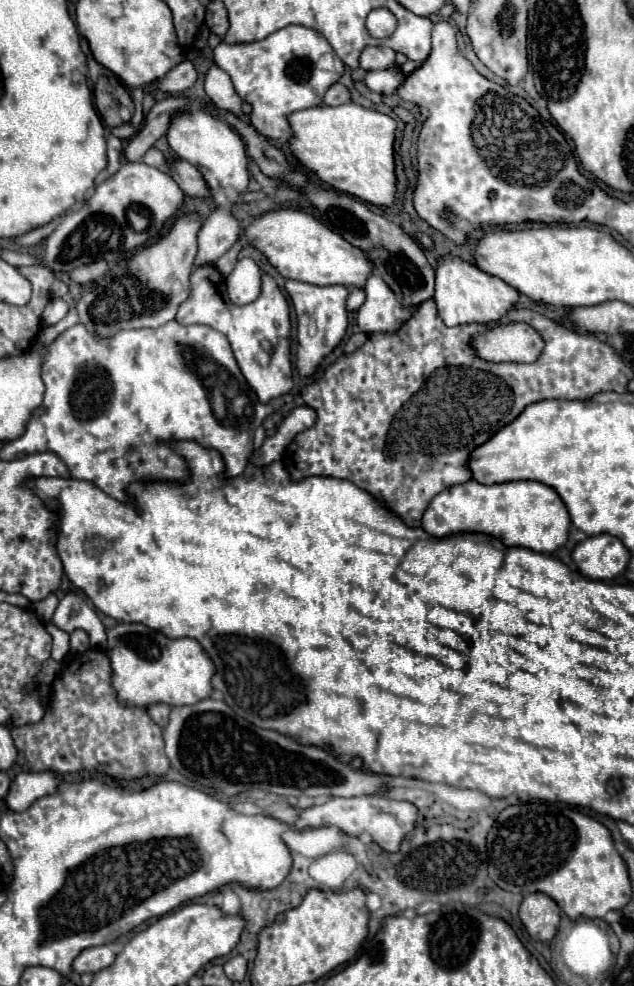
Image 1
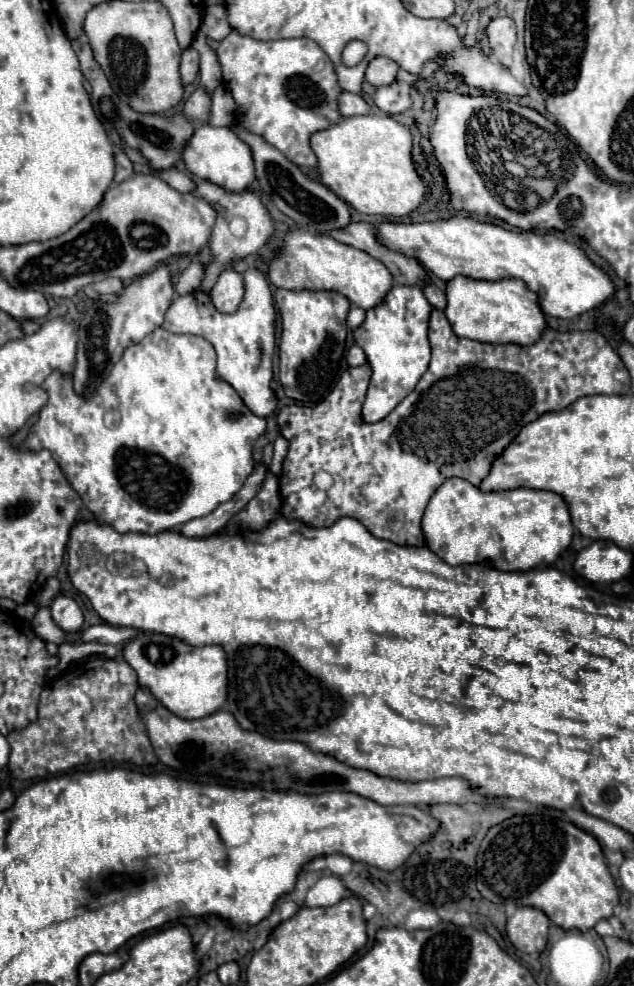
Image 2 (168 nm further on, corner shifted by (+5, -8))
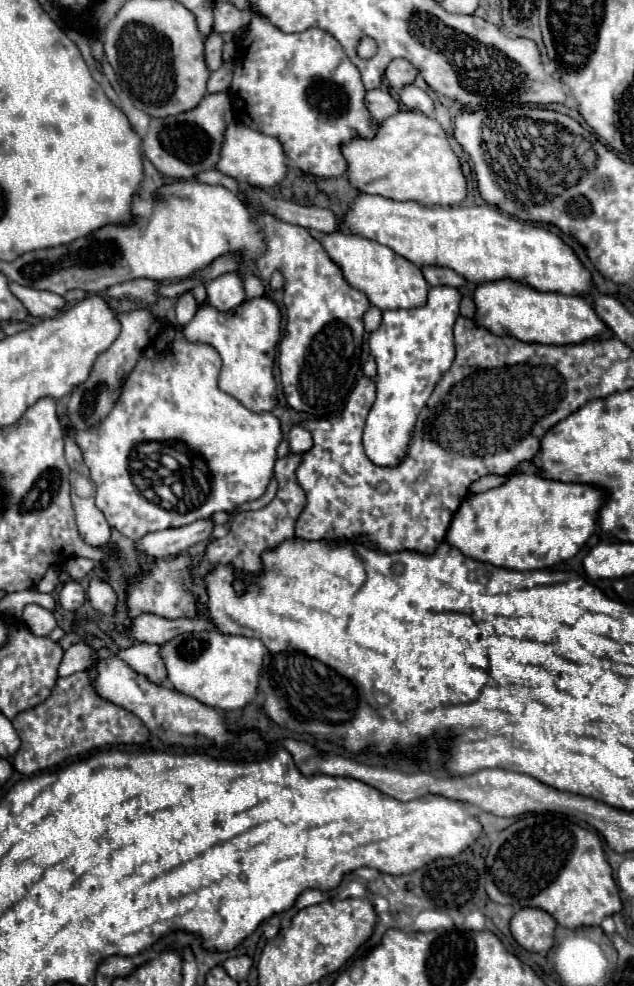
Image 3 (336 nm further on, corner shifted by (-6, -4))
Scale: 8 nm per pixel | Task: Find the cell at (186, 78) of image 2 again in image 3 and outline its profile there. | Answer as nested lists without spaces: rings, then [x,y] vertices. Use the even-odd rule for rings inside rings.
[[[212,32],[206,38],[206,64],[208,70],[218,70],[222,66],[222,46],[224,46],[224,38],[216,32]]]

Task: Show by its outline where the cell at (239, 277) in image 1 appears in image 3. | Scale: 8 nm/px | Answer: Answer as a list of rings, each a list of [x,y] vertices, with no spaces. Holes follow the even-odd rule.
[[[236,272],[222,274],[206,284],[206,304],[216,306],[216,310],[232,310],[246,300],[242,280]]]

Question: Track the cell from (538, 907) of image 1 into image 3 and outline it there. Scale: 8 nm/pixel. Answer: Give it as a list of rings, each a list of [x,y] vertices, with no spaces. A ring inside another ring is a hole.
[[[522,908],[510,920],[514,940],[528,952],[548,952],[554,944],[554,918],[540,908]]]

